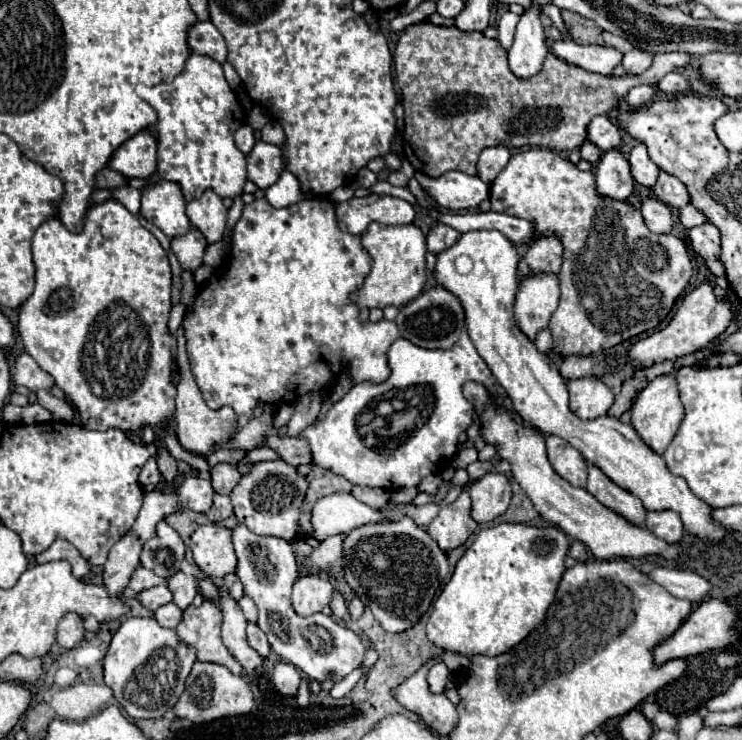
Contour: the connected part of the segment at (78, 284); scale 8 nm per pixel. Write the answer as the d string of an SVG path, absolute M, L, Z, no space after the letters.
M111 199L103 205L91 205L87 213L87 223L81 233L69 233L59 219L49 219L39 225L33 235L33 261L35 261L35 291L27 297L27 301L19 309L19 323L17 331L25 345L25 351L37 361L37 365L49 373L55 385L65 393L65 397L75 405L81 427L93 431L107 431L107 429L121 429L131 437L137 435L145 425L159 427L161 431L175 421L175 385L173 385L173 363L177 361L177 337L169 333L167 321L171 313L171 267L167 251L161 243L139 223L139 219L129 213L119 201Z

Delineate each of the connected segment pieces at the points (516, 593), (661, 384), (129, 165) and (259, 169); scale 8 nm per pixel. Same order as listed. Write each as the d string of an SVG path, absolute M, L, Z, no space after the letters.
M499 523L495 527L483 529L473 545L459 559L449 583L443 587L441 595L431 607L427 621L427 639L451 653L459 655L487 655L495 657L507 653L511 647L519 645L545 617L551 605L559 579L565 571L565 555L569 551L569 537L557 527L529 527L515 523Z
M661 375L653 379L637 397L635 405L631 407L631 425L637 431L637 435L649 445L655 453L663 453L671 439L675 437L675 431L679 429L679 423L683 419L683 405L675 387L673 375Z
M149 131L137 133L113 153L109 167L127 179L147 179L157 171L157 141Z
M257 141L251 153L245 155L247 159L247 179L253 181L259 189L267 189L283 171L283 155L277 145Z

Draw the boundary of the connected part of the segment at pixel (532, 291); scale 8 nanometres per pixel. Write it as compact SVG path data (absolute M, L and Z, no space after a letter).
M535 275L519 283L515 299L515 323L535 341L537 333L549 323L549 317L559 305L559 281L557 275Z

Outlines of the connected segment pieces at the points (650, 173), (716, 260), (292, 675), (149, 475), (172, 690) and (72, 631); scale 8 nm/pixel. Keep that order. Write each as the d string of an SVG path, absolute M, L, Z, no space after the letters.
M643 143L635 145L627 159L629 159L629 165L631 165L633 179L643 187L653 187L655 179L657 179L657 173L659 173L659 167L649 159L647 147Z
M705 223L705 225L689 229L689 239L691 239L691 247L705 259L707 269L713 275L725 275L725 267L721 261L719 229L713 223Z
M277 663L273 669L271 683L277 693L291 699L297 695L297 689L301 685L301 673L297 667L291 667L289 663Z
M151 457L139 473L139 483L143 485L143 491L153 491L153 489L157 489L159 479L161 479L161 473L157 469L157 461L155 461L155 457Z
M133 617L121 623L111 639L103 661L105 683L113 689L117 703L133 719L159 719L171 711L183 689L185 679L195 663L195 647L185 645L173 629L161 627L155 619Z
M65 613L57 625L57 643L63 649L73 649L83 639L83 619L77 613Z

